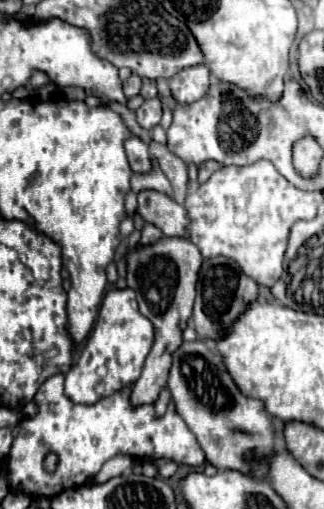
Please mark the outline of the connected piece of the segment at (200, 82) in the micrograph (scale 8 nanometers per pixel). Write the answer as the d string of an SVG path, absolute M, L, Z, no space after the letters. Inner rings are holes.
M203 64L185 68L169 80L171 96L179 104L191 104L191 102L197 102L199 98L203 98L205 92L209 90L209 84L211 84L211 74L209 74L207 66L203 66Z

